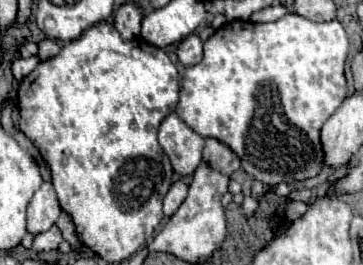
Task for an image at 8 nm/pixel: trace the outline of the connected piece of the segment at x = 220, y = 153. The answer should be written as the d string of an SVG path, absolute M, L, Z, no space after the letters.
M214 137L206 139L204 161L208 161L210 167L214 167L216 171L220 171L224 175L232 175L242 167L238 155L228 145L224 145L222 141L218 141Z

